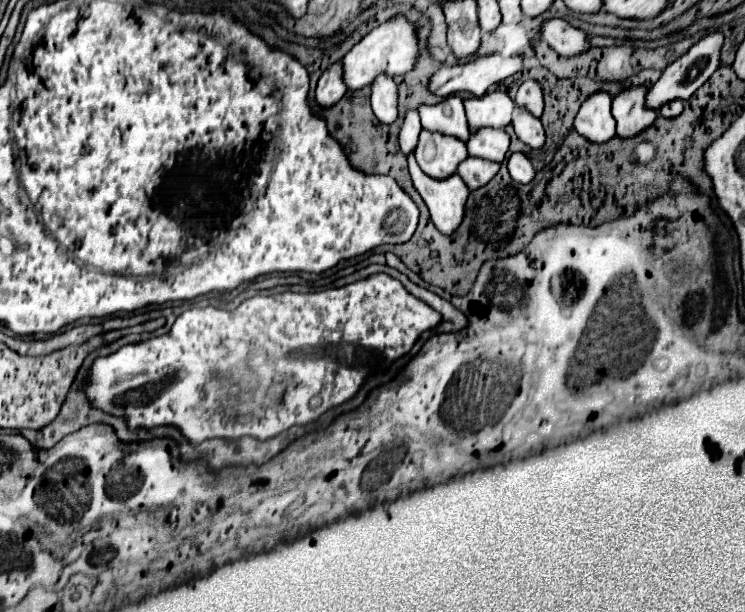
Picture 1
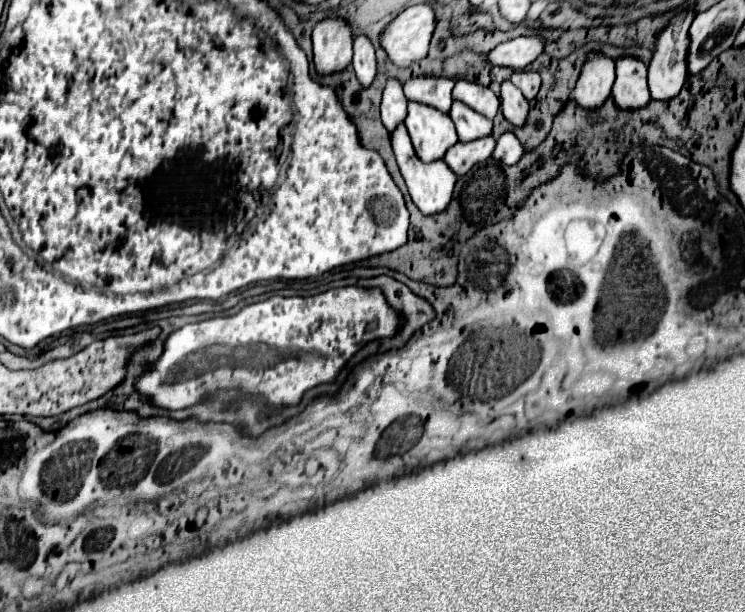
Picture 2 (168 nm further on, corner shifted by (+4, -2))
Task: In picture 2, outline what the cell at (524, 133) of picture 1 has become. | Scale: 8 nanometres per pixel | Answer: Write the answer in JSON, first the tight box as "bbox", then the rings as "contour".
{"bbox":[502,82,530,128],"contour":[[[504,82],[502,84],[502,114],[504,118],[514,126],[514,128],[522,128],[528,120],[528,112],[530,112],[530,104],[524,98],[524,94],[512,86],[512,82]]]}

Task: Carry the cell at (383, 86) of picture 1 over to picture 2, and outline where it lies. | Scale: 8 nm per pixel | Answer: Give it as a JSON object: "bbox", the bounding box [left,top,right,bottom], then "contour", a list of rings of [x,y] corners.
{"bbox":[352,36,376,88],"contour":[[[366,36],[354,38],[354,60],[352,60],[354,72],[358,82],[364,88],[370,88],[376,78],[376,50],[372,42]]]}

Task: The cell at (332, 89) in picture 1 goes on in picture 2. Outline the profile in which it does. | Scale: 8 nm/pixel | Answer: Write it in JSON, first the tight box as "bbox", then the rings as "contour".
{"bbox":[312,20,352,76],"contour":[[[324,20],[312,32],[314,64],[320,76],[336,74],[352,64],[352,32],[344,20]]]}

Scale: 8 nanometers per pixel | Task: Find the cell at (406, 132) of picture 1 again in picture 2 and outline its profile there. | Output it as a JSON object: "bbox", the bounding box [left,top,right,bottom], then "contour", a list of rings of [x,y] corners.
{"bbox":[382,80,408,132],"contour":[[[388,80],[382,96],[382,122],[388,132],[394,132],[408,114],[408,100],[402,92],[402,84],[398,80]]]}

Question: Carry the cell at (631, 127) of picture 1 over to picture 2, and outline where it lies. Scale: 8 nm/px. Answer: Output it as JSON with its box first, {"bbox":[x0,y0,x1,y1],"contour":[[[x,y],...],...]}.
{"bbox":[612,58,650,110],"contour":[[[620,58],[616,62],[616,82],[612,88],[612,98],[618,110],[640,110],[650,104],[650,92],[648,92],[648,80],[646,80],[648,68],[644,62],[636,58]]]}

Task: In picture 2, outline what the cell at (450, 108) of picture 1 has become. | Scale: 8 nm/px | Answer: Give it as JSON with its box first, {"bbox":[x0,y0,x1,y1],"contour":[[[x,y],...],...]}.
{"bbox":[404,76,454,114],"contour":[[[420,76],[404,84],[404,94],[410,102],[432,106],[444,114],[450,114],[452,90],[454,90],[454,80],[450,78]]]}

